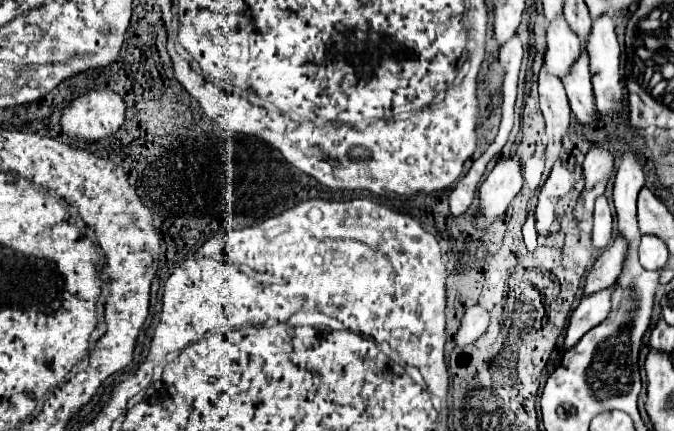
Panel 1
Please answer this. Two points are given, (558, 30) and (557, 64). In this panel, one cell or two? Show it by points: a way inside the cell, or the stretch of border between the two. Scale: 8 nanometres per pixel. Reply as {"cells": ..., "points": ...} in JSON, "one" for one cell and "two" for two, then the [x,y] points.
{"cells":"one","points":[[557,47]]}

